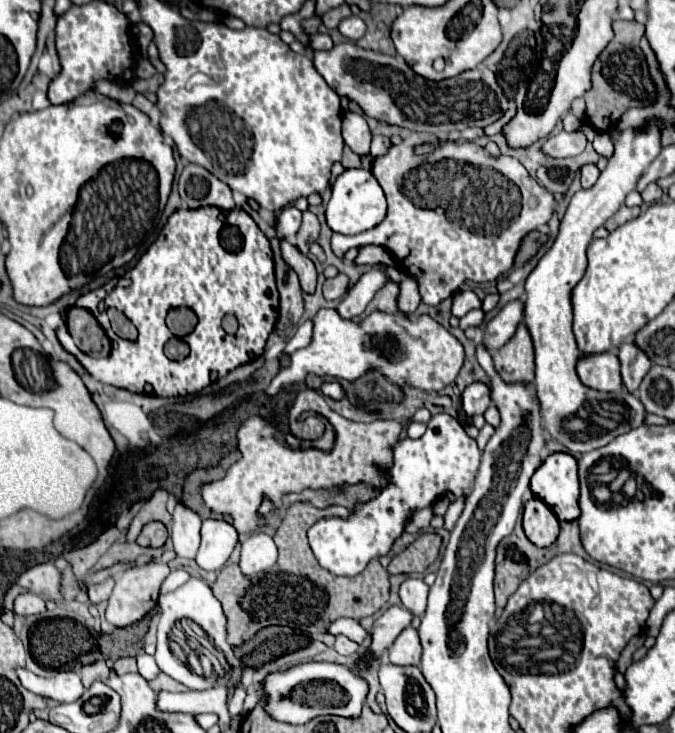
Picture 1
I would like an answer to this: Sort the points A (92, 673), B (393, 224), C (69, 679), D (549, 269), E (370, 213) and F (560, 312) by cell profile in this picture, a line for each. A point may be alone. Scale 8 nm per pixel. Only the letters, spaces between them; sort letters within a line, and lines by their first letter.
A
B
C
D F
E

